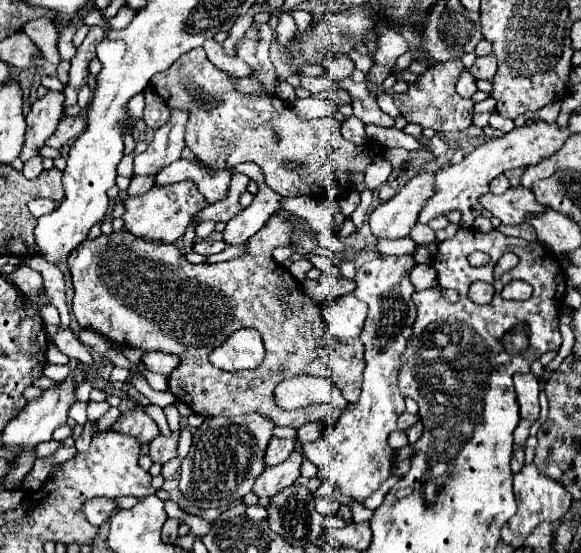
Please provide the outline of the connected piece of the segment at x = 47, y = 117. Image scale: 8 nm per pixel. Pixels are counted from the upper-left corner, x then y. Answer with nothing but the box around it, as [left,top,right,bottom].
[19,91,65,161]

